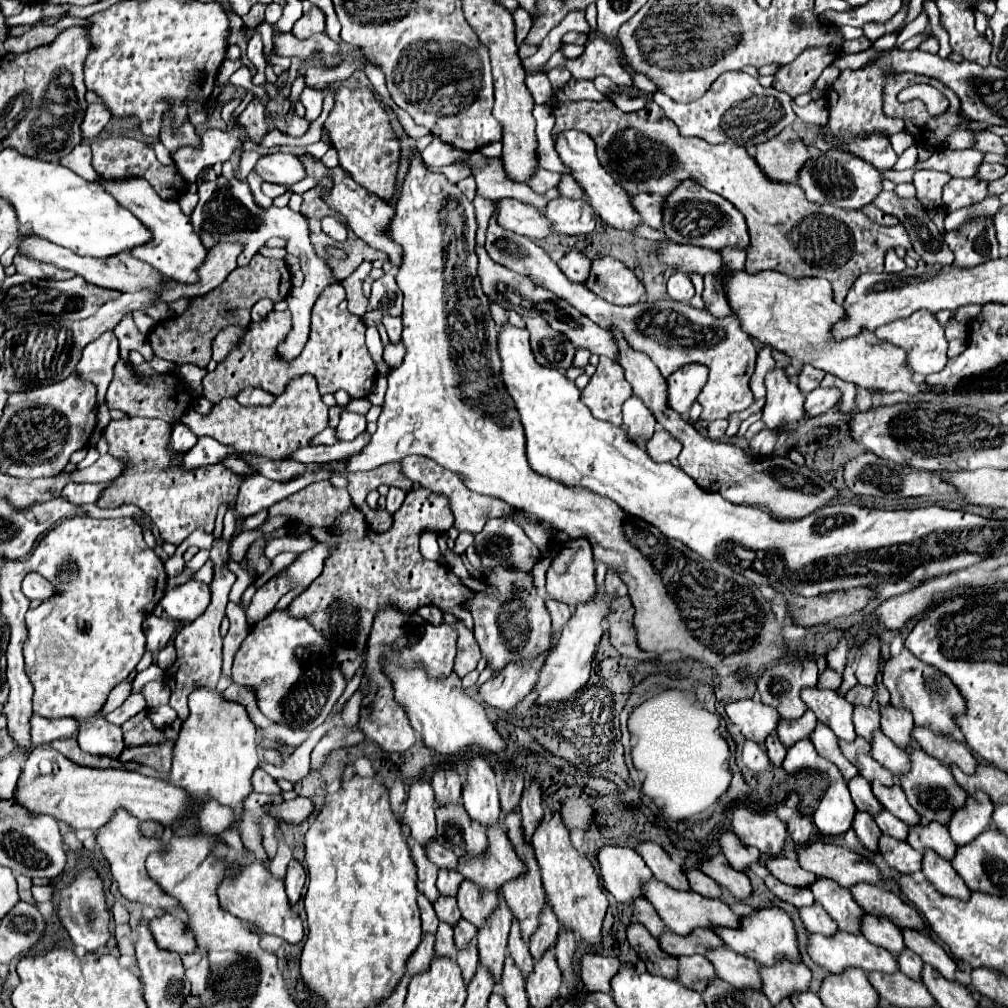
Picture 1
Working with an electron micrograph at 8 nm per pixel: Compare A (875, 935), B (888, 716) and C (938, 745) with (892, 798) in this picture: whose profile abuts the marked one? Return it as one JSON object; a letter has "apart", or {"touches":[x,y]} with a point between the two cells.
{"A":"apart","B":"apart","C":"apart"}

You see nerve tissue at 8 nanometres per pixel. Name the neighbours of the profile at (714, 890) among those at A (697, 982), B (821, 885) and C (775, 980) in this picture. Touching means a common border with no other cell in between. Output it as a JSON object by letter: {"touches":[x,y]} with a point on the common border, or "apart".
{"A":"apart","B":"apart","C":"apart"}

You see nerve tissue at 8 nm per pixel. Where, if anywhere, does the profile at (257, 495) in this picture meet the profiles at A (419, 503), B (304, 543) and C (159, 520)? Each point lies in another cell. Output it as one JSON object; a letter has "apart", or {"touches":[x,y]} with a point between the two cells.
{"A":{"touches":[297,491]},"B":"apart","C":{"touches":[238,490]}}

